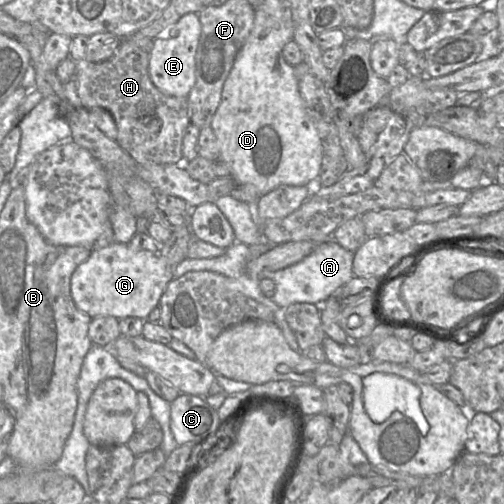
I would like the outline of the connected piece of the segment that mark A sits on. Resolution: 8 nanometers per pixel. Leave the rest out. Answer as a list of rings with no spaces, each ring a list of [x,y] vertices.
[[[331,237],[319,243],[310,255],[298,263],[277,271],[263,271],[261,278],[271,279],[275,283],[276,291],[271,299],[280,307],[287,308],[295,303],[322,305],[353,278],[353,256],[353,252],[343,248]]]

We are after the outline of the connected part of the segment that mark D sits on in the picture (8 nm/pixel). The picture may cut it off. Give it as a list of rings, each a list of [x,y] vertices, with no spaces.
[[[288,3],[283,8],[268,8],[267,6],[256,7],[253,28],[246,42],[236,55],[234,64],[223,86],[220,105],[210,124],[219,143],[220,154],[218,161],[225,163],[230,168],[232,178],[236,183],[254,185],[259,191],[260,196],[281,185],[315,187],[323,165],[324,154],[318,130],[308,115],[308,111],[299,91],[298,80],[294,72],[294,67],[286,62],[282,54],[283,47],[293,38],[294,22]]]

